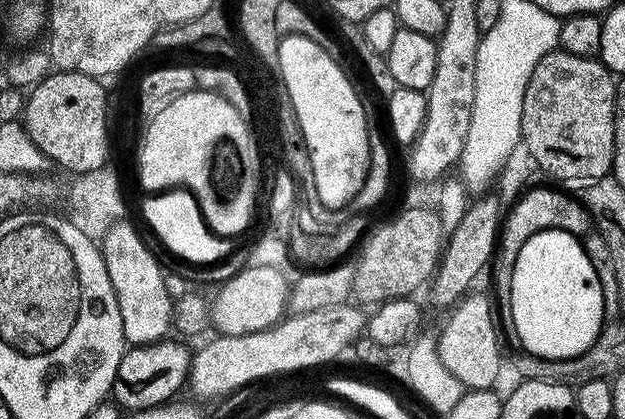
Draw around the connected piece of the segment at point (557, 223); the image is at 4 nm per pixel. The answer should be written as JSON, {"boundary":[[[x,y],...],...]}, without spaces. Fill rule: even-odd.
{"boundary":[[[527,189],[521,195],[520,205],[517,207],[518,214],[507,213],[500,226],[497,235],[497,247],[493,254],[492,265],[489,267],[488,275],[494,281],[494,294],[496,299],[496,318],[499,323],[512,322],[512,304],[510,303],[510,289],[512,288],[512,272],[516,264],[516,258],[520,256],[520,248],[541,230],[561,227],[575,236],[586,236],[591,233],[592,219],[585,206],[578,201],[573,193],[565,194],[562,190],[532,190]],[[510,214],[510,215],[508,215]],[[566,218],[566,222],[564,221]],[[498,297],[498,302],[497,298]]]}

